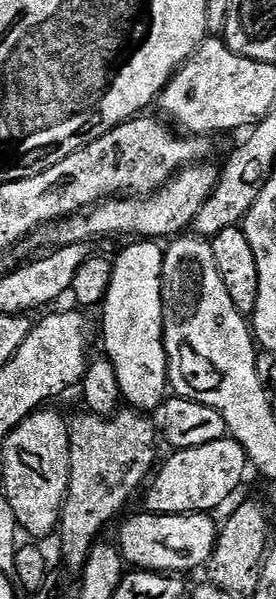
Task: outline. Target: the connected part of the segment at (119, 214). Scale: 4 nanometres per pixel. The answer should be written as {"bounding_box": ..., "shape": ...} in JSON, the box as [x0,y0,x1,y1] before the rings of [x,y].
{"bounding_box":[54,162,220,246],"shape":[[[211,162],[188,166],[177,171],[171,181],[146,198],[114,196],[90,207],[86,214],[69,215],[54,227],[55,242],[60,246],[89,242],[93,236],[127,234],[129,238],[162,240],[173,238],[188,229],[196,214],[212,194],[219,178],[220,169]]]}

